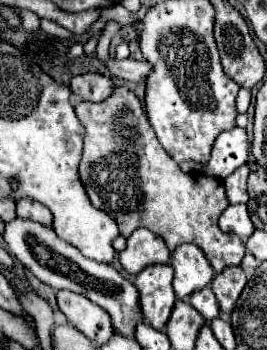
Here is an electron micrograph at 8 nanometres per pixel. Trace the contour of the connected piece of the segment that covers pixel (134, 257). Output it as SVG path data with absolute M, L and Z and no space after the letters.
M137 228L127 238L127 248L119 254L119 262L129 274L139 274L149 264L169 262L169 256L171 252L161 236L153 234L151 230Z

